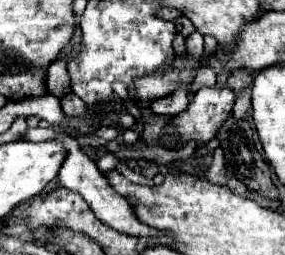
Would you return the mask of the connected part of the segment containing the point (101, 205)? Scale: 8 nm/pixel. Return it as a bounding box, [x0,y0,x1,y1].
[19,127,159,235]

